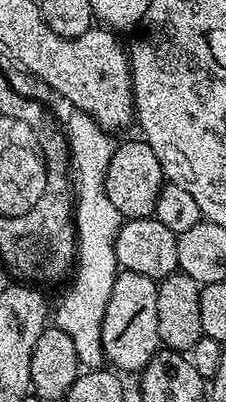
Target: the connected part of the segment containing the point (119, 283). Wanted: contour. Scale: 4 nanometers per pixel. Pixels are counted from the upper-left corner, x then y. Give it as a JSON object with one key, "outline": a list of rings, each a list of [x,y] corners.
{"outline":[[[121,270],[115,278],[115,286],[111,286],[111,298],[107,298],[107,314],[103,314],[101,337],[106,361],[122,373],[140,373],[162,347],[159,338],[157,285],[158,281],[147,278],[147,274]]]}

